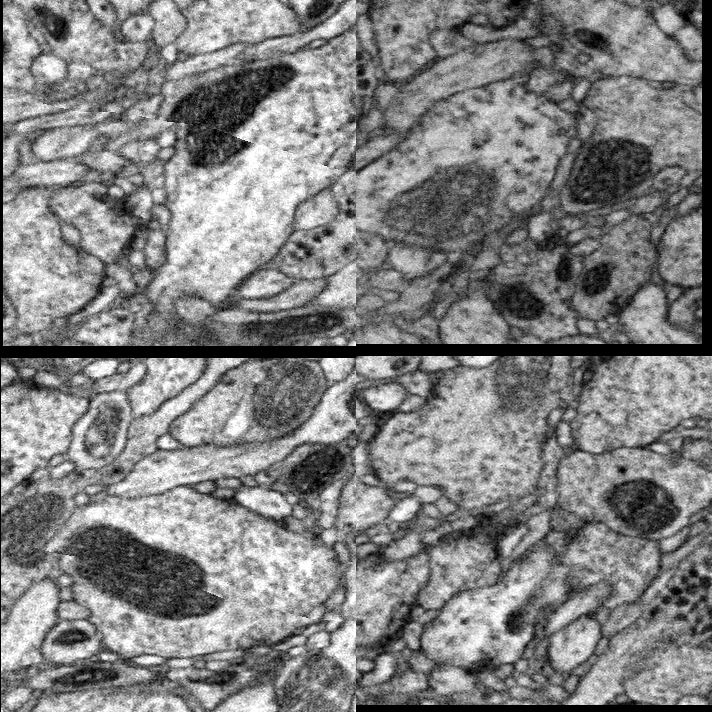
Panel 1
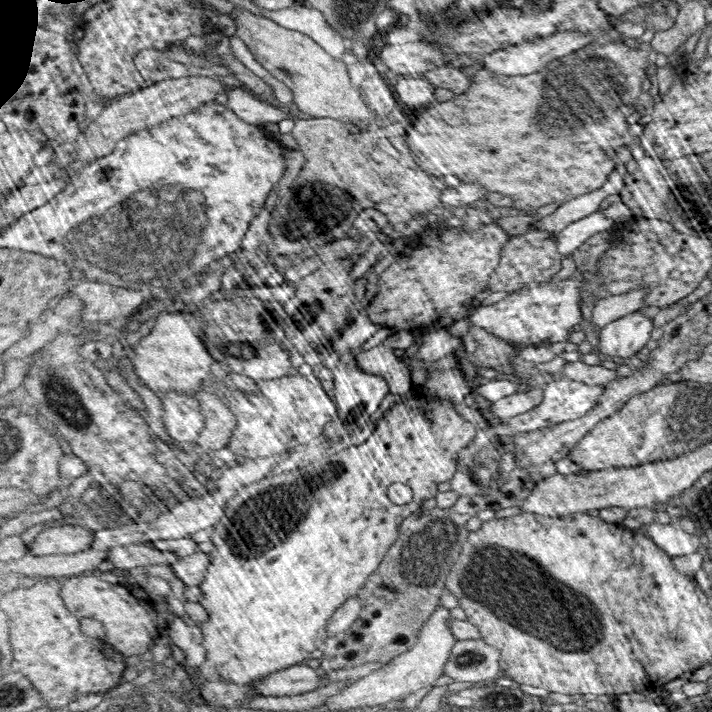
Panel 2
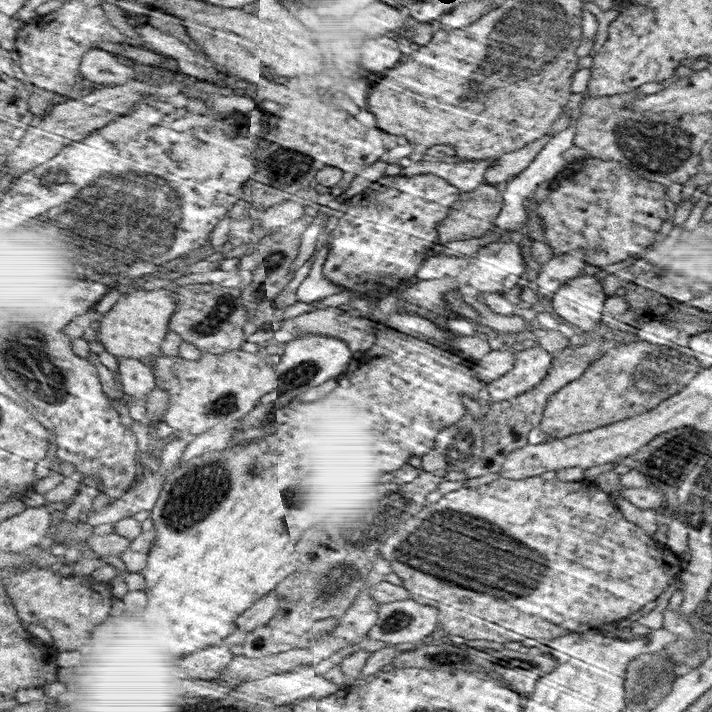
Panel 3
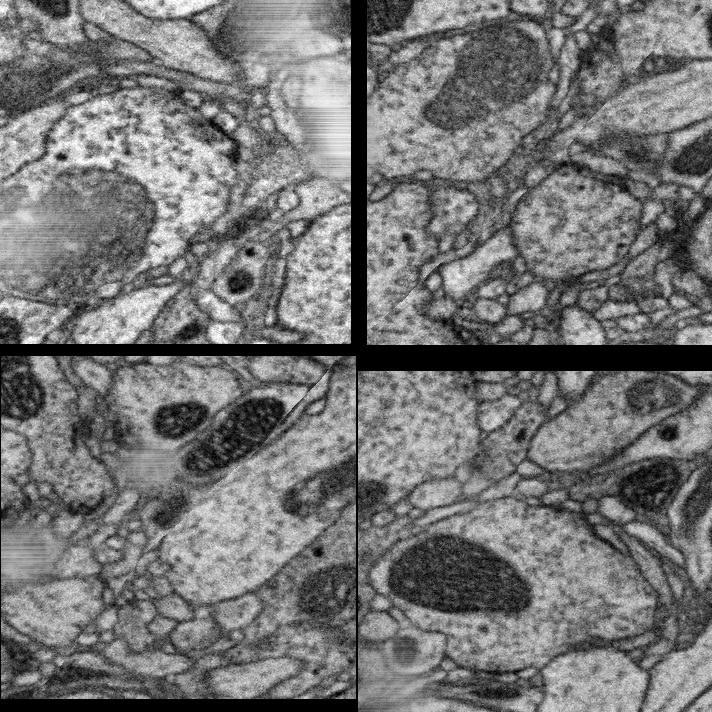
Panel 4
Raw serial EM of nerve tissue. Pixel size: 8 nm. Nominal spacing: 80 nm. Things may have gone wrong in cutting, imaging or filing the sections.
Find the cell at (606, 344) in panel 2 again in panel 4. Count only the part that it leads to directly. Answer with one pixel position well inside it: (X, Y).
(584, 338)

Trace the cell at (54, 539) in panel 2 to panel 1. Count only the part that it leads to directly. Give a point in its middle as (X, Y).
(62, 143)

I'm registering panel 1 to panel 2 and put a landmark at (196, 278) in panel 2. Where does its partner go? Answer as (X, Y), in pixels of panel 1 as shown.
(500, 242)

